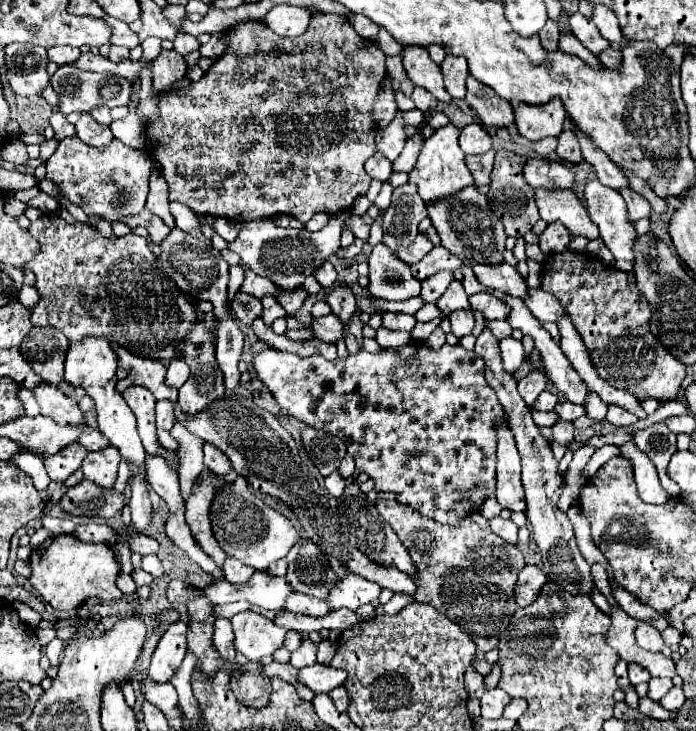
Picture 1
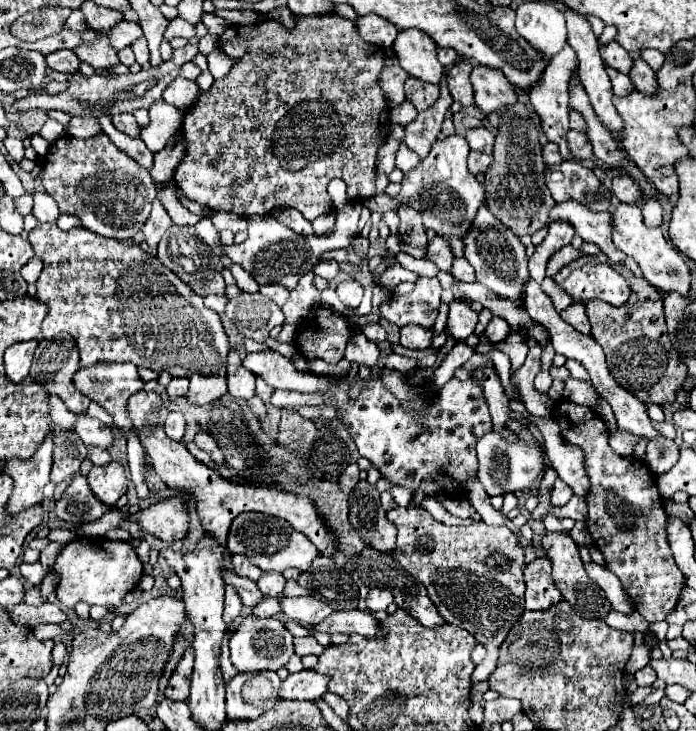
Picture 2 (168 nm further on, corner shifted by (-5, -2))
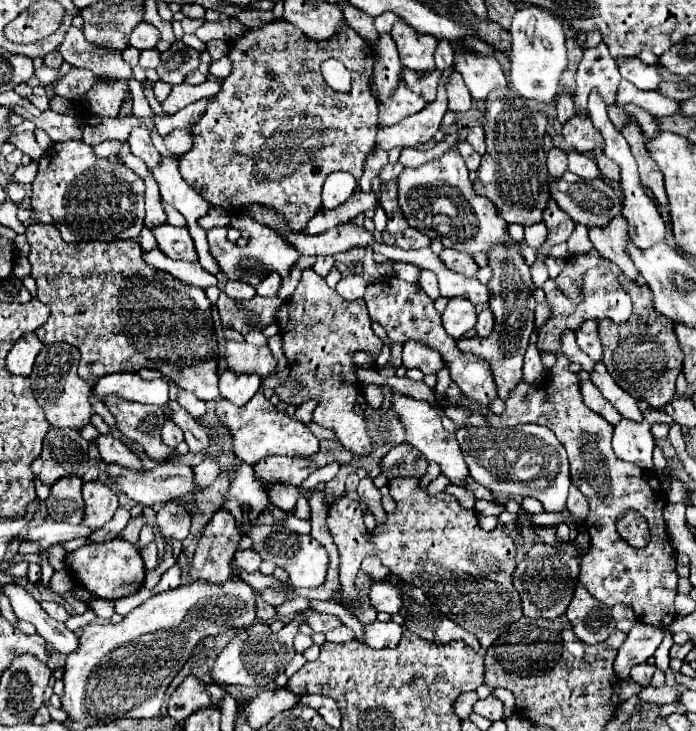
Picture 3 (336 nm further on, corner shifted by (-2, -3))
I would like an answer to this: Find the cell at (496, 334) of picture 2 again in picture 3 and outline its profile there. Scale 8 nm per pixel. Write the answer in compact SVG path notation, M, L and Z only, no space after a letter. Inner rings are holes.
M485 308L485 310L479 312L475 330L477 330L477 336L481 336L481 338L485 338L487 334L491 334L491 330L493 330L493 314L491 314L489 308Z

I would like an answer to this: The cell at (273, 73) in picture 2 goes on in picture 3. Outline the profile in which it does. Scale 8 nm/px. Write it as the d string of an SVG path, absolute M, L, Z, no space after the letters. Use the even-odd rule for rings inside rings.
M273 20L261 28L255 28L255 30L247 30L241 38L235 38L229 42L229 58L233 60L233 70L231 74L223 80L223 88L219 90L219 94L215 94L213 98L207 100L207 110L205 110L205 116L199 120L197 128L201 130L195 130L193 132L193 148L183 154L179 158L179 172L181 176L185 178L187 184L191 184L203 198L207 198L207 202L211 202L213 206L221 206L223 210L227 210L229 214L239 214L243 210L243 206L247 204L261 204L261 206L269 206L273 208L277 214L281 214L289 228L293 232L303 232L307 222L311 220L311 216L321 208L321 186L325 182L325 178L335 172L335 170L347 170L351 172L357 180L361 178L363 174L363 164L369 156L369 152L375 148L375 134L379 130L379 124L377 124L377 112L379 112L379 104L375 100L375 96L371 94L371 88L369 88L369 82L371 82L371 76L373 76L373 50L369 48L369 44L365 44L365 40L355 32L351 30L347 24L341 26L341 30L331 38L331 40L323 40L323 42L313 42L309 40L301 30L297 30L293 24L285 22L285 20ZM329 58L337 58L339 62L349 62L349 72L351 72L351 92L349 94L341 94L341 92L335 92L327 86L327 82L323 80L321 76L321 62L329 60Z

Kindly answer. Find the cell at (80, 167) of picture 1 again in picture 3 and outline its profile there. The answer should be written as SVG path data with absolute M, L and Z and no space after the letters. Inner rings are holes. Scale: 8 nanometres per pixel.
M81 140L61 142L61 144L53 144L39 160L39 172L33 182L33 192L31 192L31 208L47 210L53 216L53 224L61 232L63 242L67 244L91 242L91 240L115 242L115 240L139 238L139 232L145 226L143 224L145 220L143 192L145 192L143 180L133 170L129 170L123 162L115 166L107 158L97 158L93 154L93 148Z

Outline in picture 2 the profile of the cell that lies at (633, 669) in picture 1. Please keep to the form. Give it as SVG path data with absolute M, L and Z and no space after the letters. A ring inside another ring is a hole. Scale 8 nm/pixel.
M646 665L644 669L640 669L640 671L636 671L634 677L636 677L636 683L638 683L640 687L650 687L650 685L656 681L656 673L654 673L654 669L648 667L648 665Z

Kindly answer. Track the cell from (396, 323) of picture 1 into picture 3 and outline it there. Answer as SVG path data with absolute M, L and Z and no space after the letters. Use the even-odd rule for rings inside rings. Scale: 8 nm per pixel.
M407 340L403 344L403 366L405 368L419 368L423 374L437 374L445 368L443 358L439 358L439 352L427 348L421 342Z

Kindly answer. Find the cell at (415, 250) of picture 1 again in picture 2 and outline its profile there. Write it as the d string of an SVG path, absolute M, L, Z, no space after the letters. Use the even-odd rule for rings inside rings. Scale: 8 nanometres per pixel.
M434 237L434 239L428 243L426 259L432 261L438 269L442 269L442 271L450 271L452 261L454 261L454 255L452 255L452 251L450 251L448 241L446 241L444 237Z

